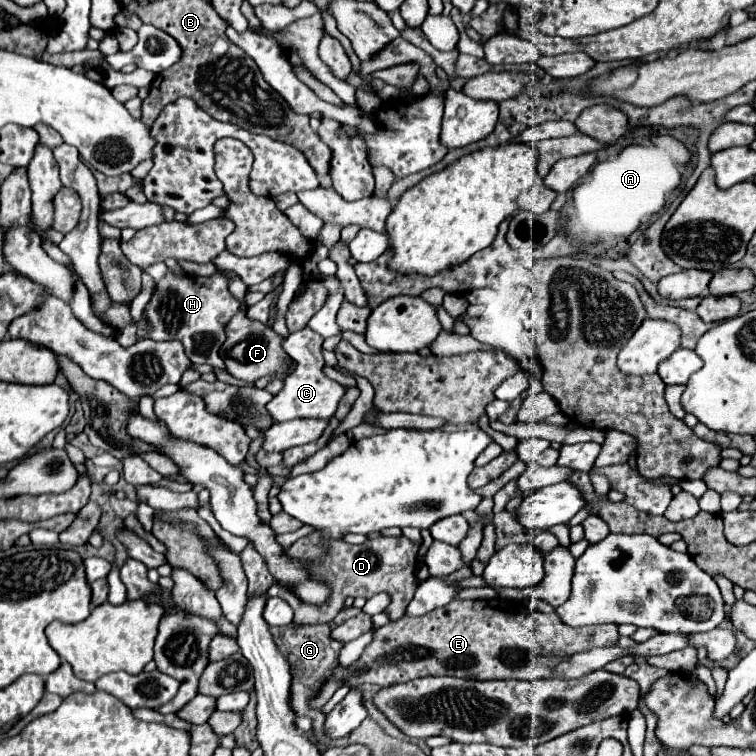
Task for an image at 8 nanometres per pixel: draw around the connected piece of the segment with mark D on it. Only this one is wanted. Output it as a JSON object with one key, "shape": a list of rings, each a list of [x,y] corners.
{"shape":[[[312,531],[310,535],[298,539],[292,547],[288,547],[286,555],[311,565],[312,578],[330,585],[330,597],[326,599],[326,605],[310,605],[306,601],[300,601],[300,597],[292,589],[282,587],[278,581],[272,583],[266,593],[268,597],[284,599],[294,609],[296,625],[330,623],[340,611],[340,605],[346,597],[370,599],[378,593],[390,595],[390,601],[396,603],[388,605],[384,613],[390,621],[398,621],[404,615],[404,609],[412,601],[416,591],[416,573],[408,573],[408,567],[416,569],[416,551],[418,547],[406,537],[376,537],[368,539],[364,545],[350,545],[346,541],[324,541],[318,531]]]}

